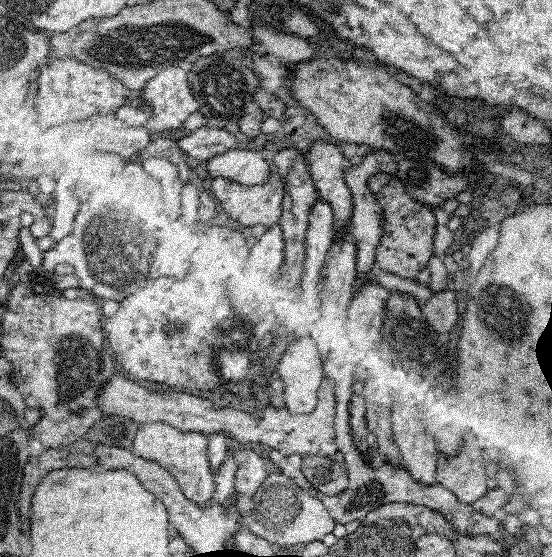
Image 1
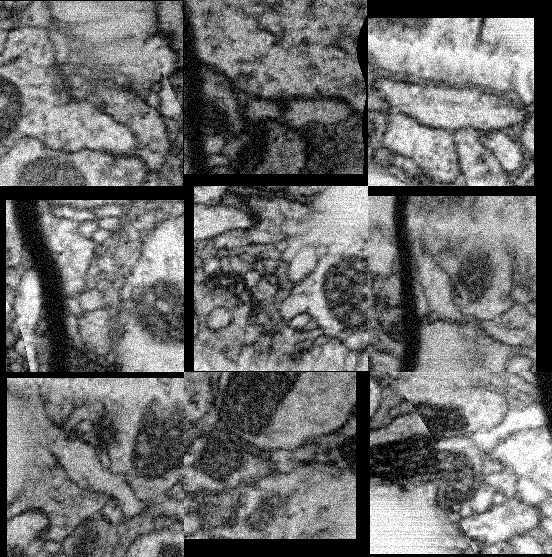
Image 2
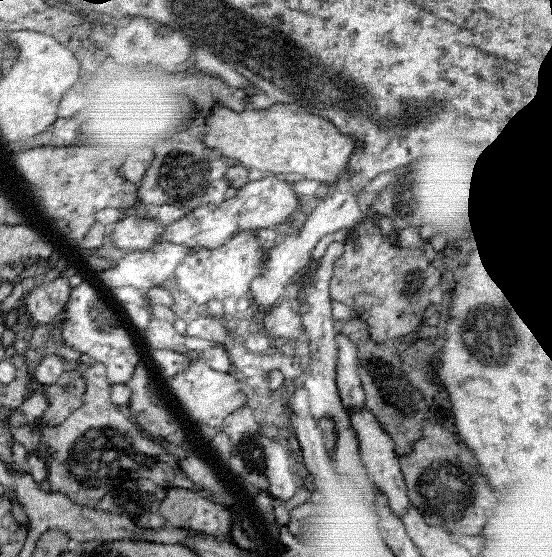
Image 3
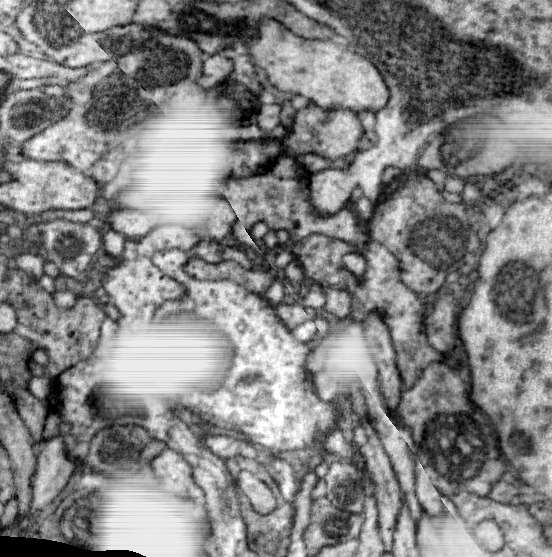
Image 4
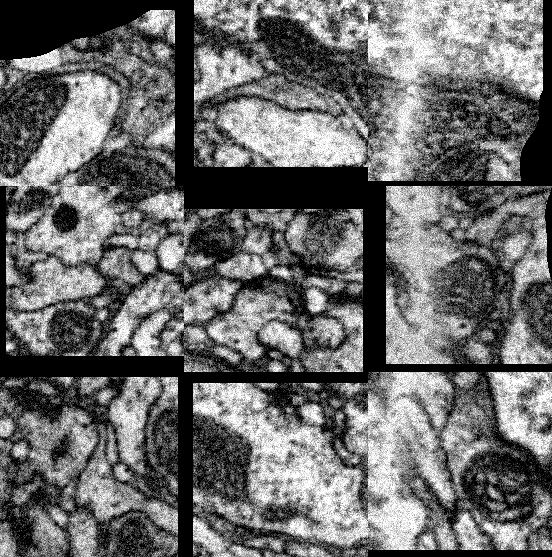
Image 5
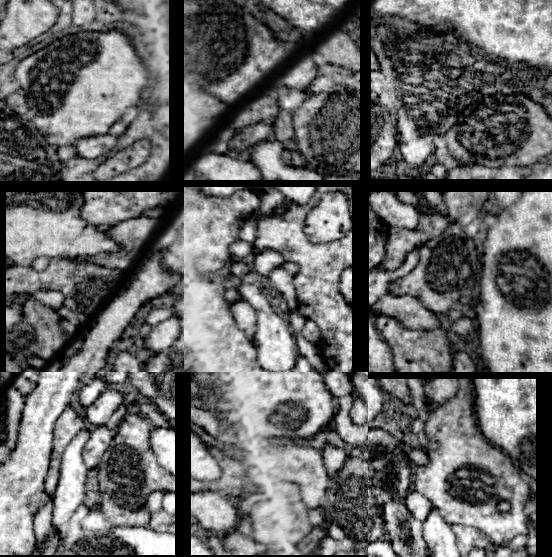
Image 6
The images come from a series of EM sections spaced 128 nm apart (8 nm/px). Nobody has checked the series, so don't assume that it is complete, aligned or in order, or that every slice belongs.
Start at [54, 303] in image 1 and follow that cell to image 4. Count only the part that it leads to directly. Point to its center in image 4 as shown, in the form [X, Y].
[97, 394]

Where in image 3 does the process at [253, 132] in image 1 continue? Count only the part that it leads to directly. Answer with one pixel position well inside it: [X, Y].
[215, 193]

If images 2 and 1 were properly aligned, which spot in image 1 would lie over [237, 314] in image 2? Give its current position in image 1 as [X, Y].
[0, 261]

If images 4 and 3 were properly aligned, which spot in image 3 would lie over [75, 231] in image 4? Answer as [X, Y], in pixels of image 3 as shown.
[48, 292]

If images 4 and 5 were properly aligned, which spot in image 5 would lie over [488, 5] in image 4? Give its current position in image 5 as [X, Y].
[457, 47]

